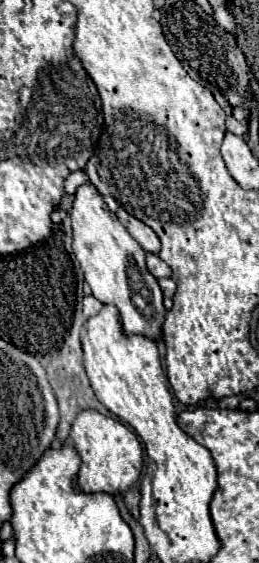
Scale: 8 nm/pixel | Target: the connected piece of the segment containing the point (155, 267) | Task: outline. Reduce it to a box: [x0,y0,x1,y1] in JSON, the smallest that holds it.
[147,254,171,280]

